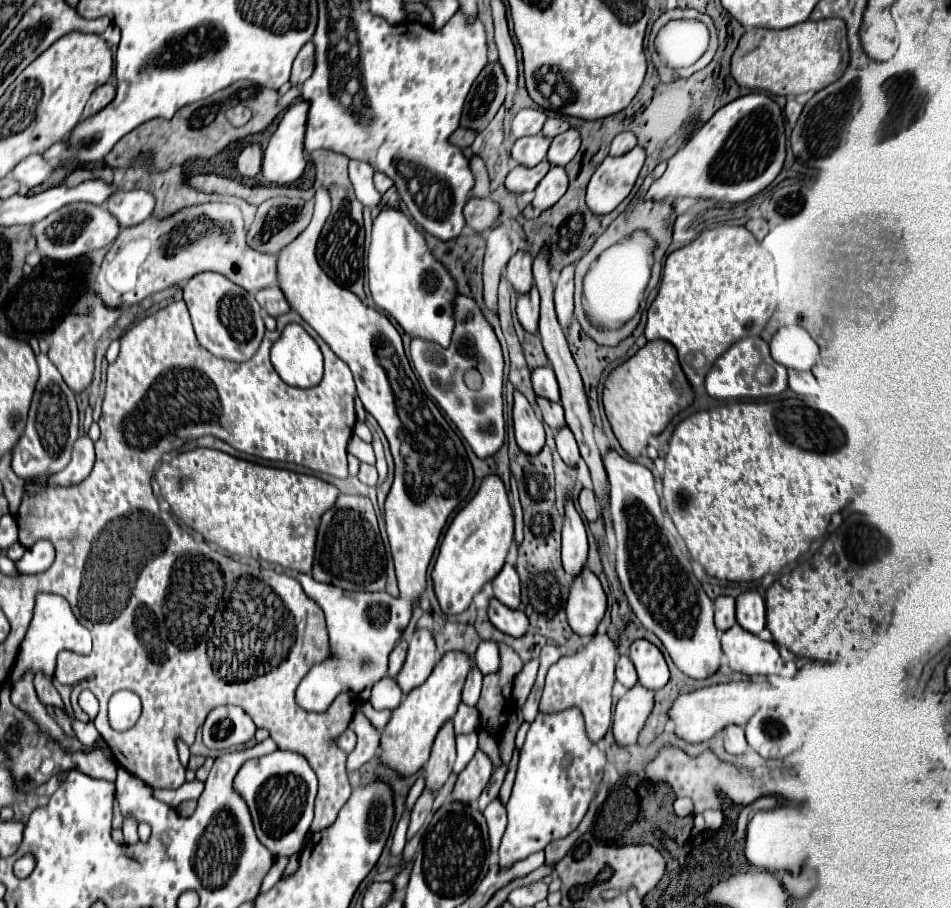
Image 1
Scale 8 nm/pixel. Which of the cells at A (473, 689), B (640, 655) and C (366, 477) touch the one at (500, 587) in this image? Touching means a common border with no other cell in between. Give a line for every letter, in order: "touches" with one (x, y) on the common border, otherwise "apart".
A: apart
B: apart
C: apart

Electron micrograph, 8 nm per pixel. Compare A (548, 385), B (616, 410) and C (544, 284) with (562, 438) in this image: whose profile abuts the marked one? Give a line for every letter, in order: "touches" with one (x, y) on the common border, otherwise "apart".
A: apart
B: apart
C: touches (575, 438)

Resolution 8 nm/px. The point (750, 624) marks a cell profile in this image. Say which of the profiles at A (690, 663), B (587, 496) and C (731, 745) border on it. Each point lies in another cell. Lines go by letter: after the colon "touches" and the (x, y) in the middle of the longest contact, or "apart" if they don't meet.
A: apart
B: apart
C: apart

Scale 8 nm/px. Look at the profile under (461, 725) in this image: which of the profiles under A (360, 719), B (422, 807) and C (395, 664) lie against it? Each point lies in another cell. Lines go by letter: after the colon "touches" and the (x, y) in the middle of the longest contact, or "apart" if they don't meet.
A: apart
B: apart
C: apart

